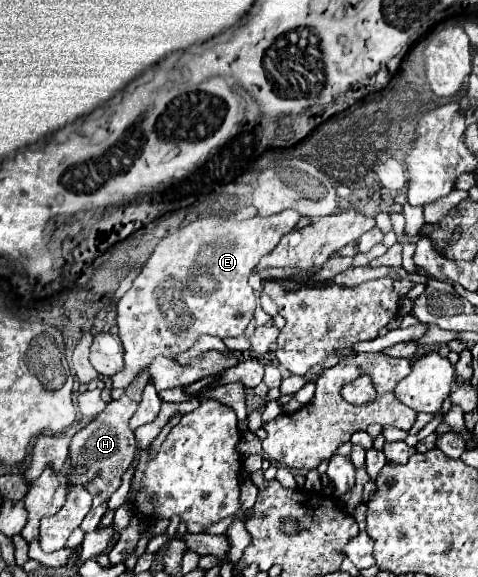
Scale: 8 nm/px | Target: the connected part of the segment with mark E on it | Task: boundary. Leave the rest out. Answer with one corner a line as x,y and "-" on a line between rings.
291,209
247,221
197,219
159,241
131,289
117,303
117,327
125,347
125,365
115,373
113,387
129,387
139,371
157,355
173,357
187,351
203,333
239,337
255,311
255,293
247,279
259,259
271,253
283,235
295,229
301,215

